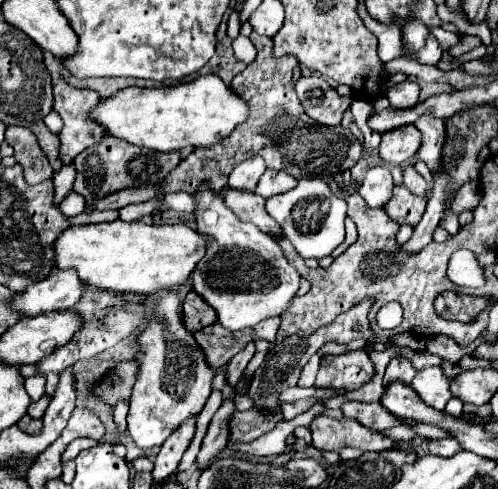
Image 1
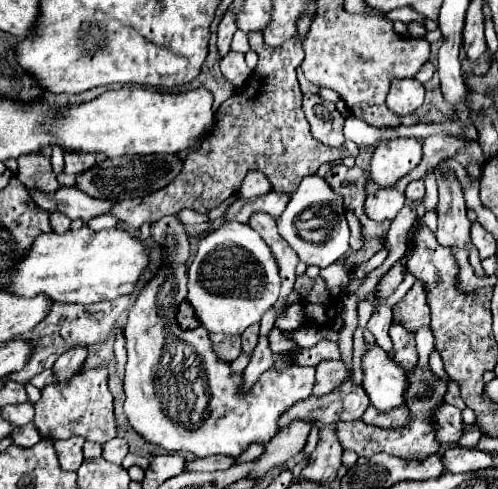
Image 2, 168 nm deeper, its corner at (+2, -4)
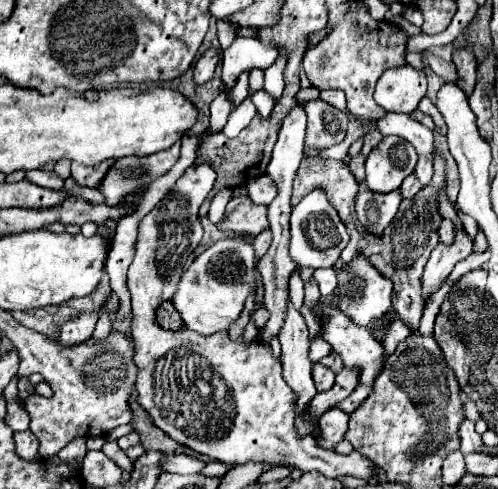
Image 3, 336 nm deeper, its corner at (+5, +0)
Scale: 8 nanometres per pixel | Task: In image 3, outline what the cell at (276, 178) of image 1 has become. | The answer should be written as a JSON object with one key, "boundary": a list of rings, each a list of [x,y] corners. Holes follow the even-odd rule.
{"boundary":[[[234,196],[216,228],[232,236],[256,236],[268,228],[268,208],[252,204],[250,198]]]}

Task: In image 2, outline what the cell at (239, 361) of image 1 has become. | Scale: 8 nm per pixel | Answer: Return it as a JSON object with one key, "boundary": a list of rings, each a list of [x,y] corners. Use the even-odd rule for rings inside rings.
{"boundary":[[[253,324],[251,328],[247,328],[241,334],[241,340],[243,340],[243,352],[245,354],[251,354],[253,348],[257,346],[257,340],[259,340],[259,324]]]}

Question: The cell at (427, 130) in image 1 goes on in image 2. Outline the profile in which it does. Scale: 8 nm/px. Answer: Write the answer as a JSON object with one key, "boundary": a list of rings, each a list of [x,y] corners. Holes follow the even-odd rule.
{"boundary":[[[443,158],[435,166],[435,180],[439,188],[439,206],[437,206],[437,216],[439,216],[439,226],[437,226],[437,242],[443,246],[459,246],[467,248],[471,244],[469,238],[469,228],[471,222],[465,216],[465,200],[463,200],[463,190],[459,180],[455,178],[453,172],[447,172],[443,168],[443,162],[449,158]]]}

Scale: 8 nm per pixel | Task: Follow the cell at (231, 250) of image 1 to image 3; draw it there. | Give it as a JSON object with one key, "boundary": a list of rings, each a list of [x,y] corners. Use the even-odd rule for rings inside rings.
{"boundary":[[[226,238],[212,244],[206,252],[196,256],[190,268],[182,274],[178,288],[172,296],[172,304],[180,312],[184,326],[204,336],[228,330],[228,326],[234,320],[238,320],[244,302],[252,290],[252,284],[256,284],[254,272],[256,266],[252,238]]]}

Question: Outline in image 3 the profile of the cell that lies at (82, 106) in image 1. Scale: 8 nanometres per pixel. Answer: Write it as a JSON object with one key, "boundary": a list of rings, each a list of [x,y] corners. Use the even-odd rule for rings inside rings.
{"boundary":[[[106,160],[100,166],[88,168],[84,164],[76,164],[72,162],[72,178],[80,184],[80,186],[88,186],[88,188],[96,188],[100,184],[100,180],[106,176],[108,168],[114,164],[114,160]]]}

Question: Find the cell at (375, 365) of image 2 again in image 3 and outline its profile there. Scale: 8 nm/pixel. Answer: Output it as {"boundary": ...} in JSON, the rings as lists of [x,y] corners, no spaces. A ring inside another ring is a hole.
{"boundary":[[[320,300],[318,304],[312,306],[312,312],[314,312],[314,316],[316,316],[316,320],[318,320],[320,328],[322,328],[322,338],[334,348],[336,354],[340,354],[340,358],[344,360],[344,366],[358,368],[360,370],[360,384],[372,386],[374,378],[380,374],[382,364],[384,364],[384,348],[382,348],[382,344],[372,336],[372,332],[368,328],[362,328],[356,322],[352,322],[348,316],[344,316],[330,302]]]}

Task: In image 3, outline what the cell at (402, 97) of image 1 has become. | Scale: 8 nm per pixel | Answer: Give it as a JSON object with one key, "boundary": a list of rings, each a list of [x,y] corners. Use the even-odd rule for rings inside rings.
{"boundary":[[[412,66],[384,72],[376,84],[374,100],[386,112],[412,114],[426,94],[426,74]]]}

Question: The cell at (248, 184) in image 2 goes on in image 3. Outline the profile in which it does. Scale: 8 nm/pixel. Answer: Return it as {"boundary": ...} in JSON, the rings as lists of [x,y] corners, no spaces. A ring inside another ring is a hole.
{"boundary":[[[262,174],[262,176],[254,178],[254,180],[250,180],[246,186],[248,186],[250,200],[254,204],[264,204],[264,206],[268,206],[276,198],[276,192],[278,192],[274,180],[268,174]]]}

